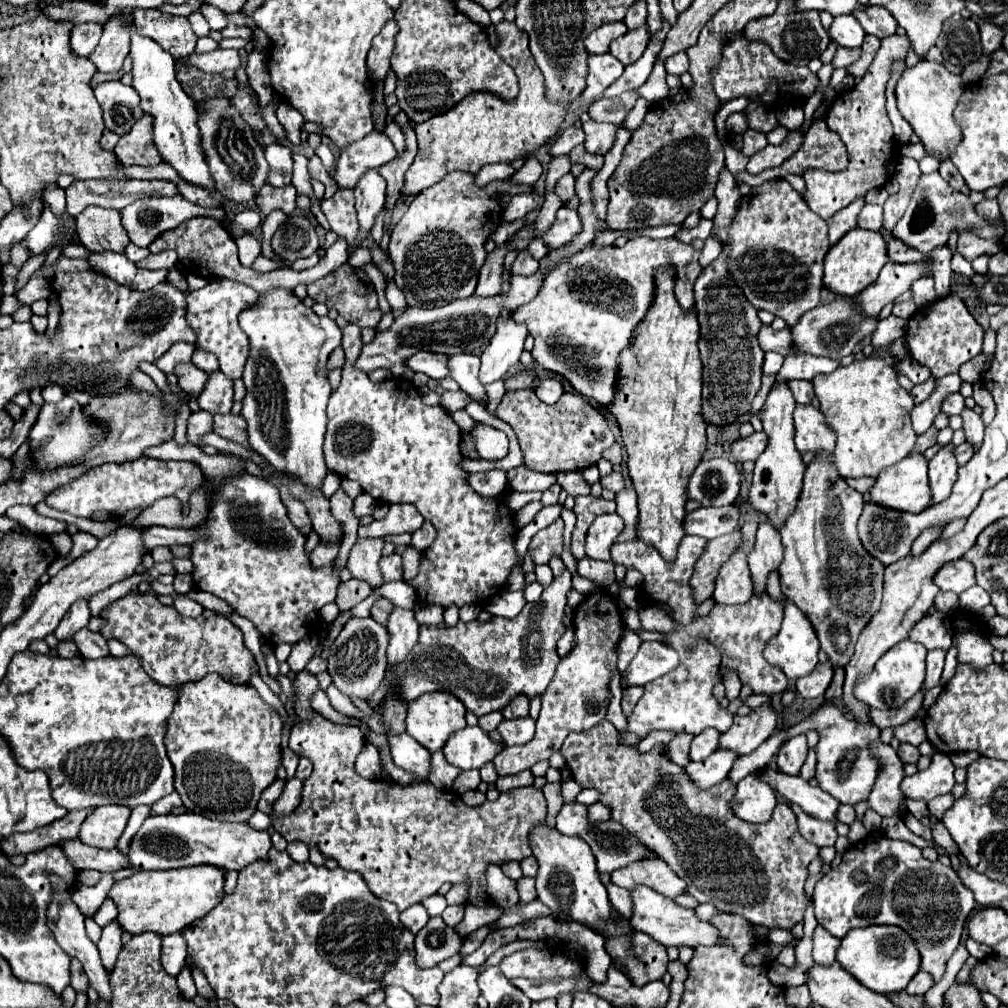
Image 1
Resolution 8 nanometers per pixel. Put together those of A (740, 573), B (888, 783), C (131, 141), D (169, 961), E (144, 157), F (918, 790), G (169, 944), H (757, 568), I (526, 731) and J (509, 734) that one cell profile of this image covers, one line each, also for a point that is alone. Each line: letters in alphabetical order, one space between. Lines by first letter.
A
B
C E
D G
F
H
I J

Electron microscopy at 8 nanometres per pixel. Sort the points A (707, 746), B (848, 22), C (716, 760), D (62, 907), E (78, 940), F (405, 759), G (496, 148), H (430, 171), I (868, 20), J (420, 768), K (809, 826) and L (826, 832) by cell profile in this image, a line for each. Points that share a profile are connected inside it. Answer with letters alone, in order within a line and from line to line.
A
B
C
D E
F J
G H
I
K L

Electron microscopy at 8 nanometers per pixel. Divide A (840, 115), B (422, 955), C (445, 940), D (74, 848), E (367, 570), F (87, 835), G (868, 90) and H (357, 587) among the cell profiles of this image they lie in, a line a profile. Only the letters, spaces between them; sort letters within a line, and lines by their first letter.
A G
B C
D
E
F
H

